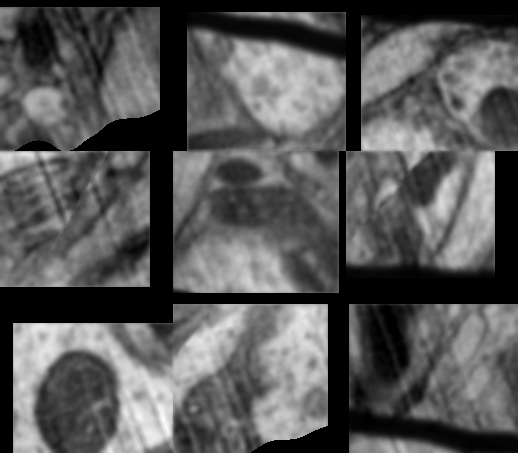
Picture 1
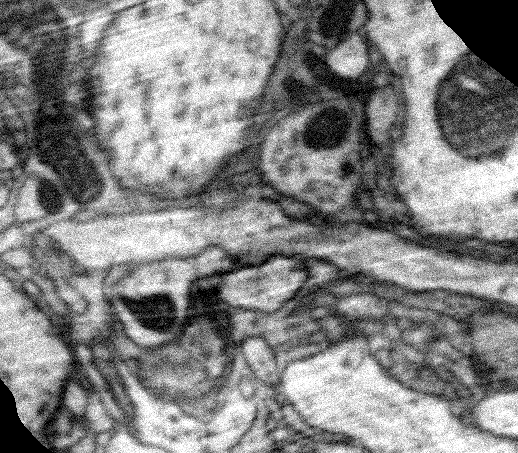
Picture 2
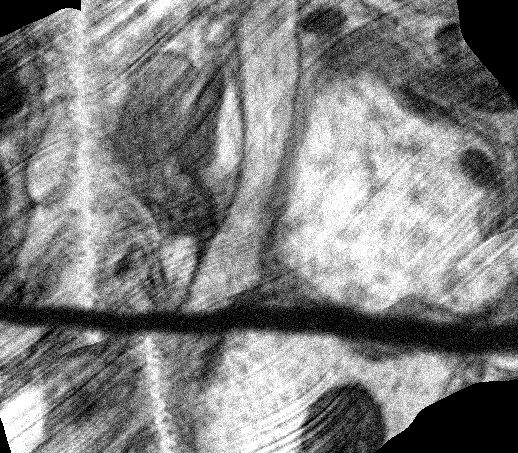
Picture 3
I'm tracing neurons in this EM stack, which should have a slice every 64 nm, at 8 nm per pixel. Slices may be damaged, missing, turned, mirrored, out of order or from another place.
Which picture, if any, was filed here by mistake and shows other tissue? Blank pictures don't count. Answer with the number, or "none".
none

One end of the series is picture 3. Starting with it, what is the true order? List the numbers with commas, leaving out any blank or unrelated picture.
3, 1, 2

